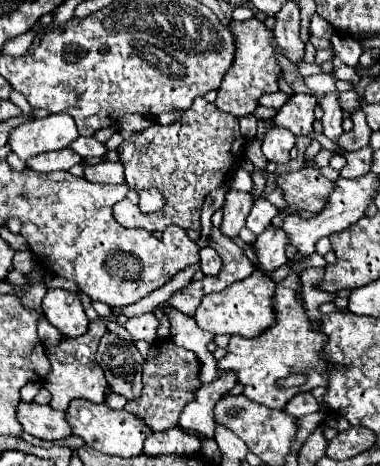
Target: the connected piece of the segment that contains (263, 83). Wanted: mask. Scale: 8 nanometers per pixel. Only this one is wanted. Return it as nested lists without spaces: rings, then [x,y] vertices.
[[[252,18],[246,22],[232,22],[230,26],[234,38],[236,38],[236,58],[232,68],[226,72],[222,86],[218,90],[218,98],[216,98],[216,106],[228,114],[234,114],[236,118],[248,116],[256,106],[258,106],[258,98],[262,94],[268,92],[276,92],[278,90],[278,76],[280,76],[280,66],[274,60],[274,46],[272,46],[272,34],[268,32],[268,28]]]

